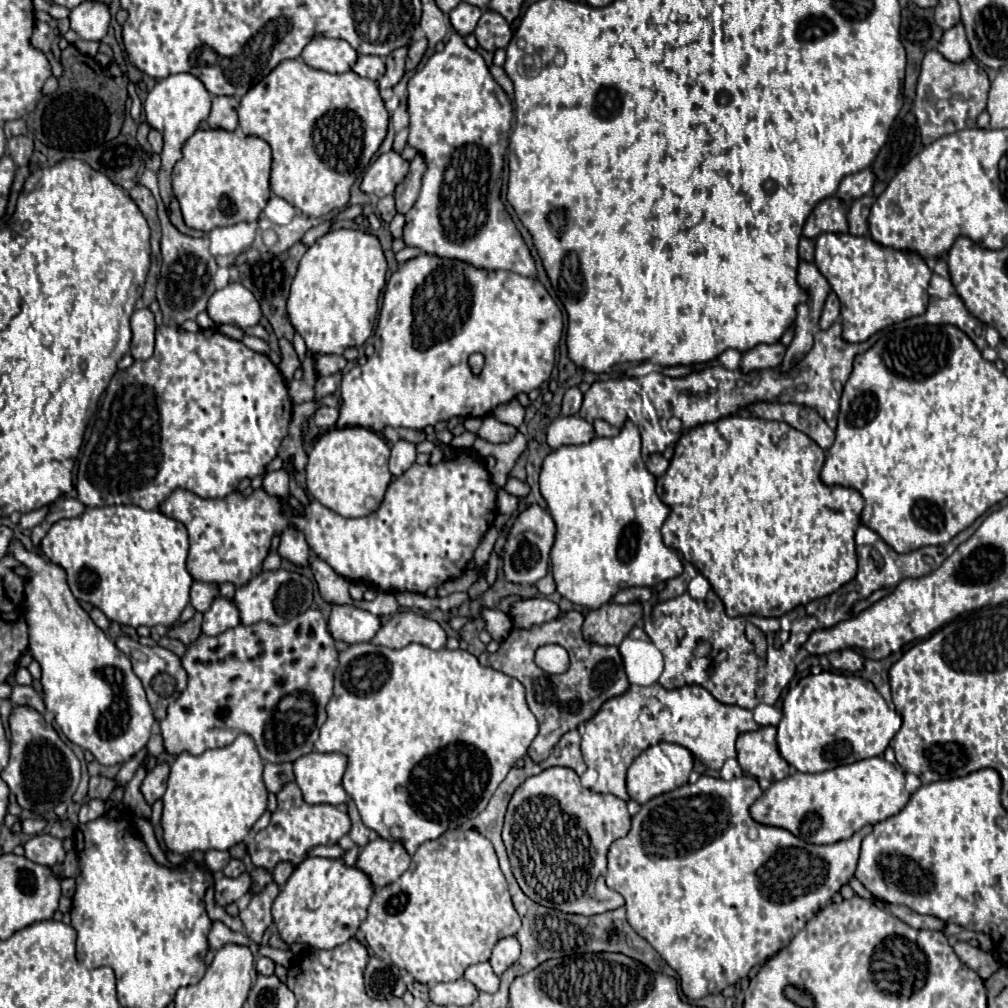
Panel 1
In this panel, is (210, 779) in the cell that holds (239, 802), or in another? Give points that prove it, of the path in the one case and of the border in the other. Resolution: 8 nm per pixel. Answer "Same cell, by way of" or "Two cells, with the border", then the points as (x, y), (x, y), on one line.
Same cell, by way of (238, 801), (223, 798), (213, 791)

